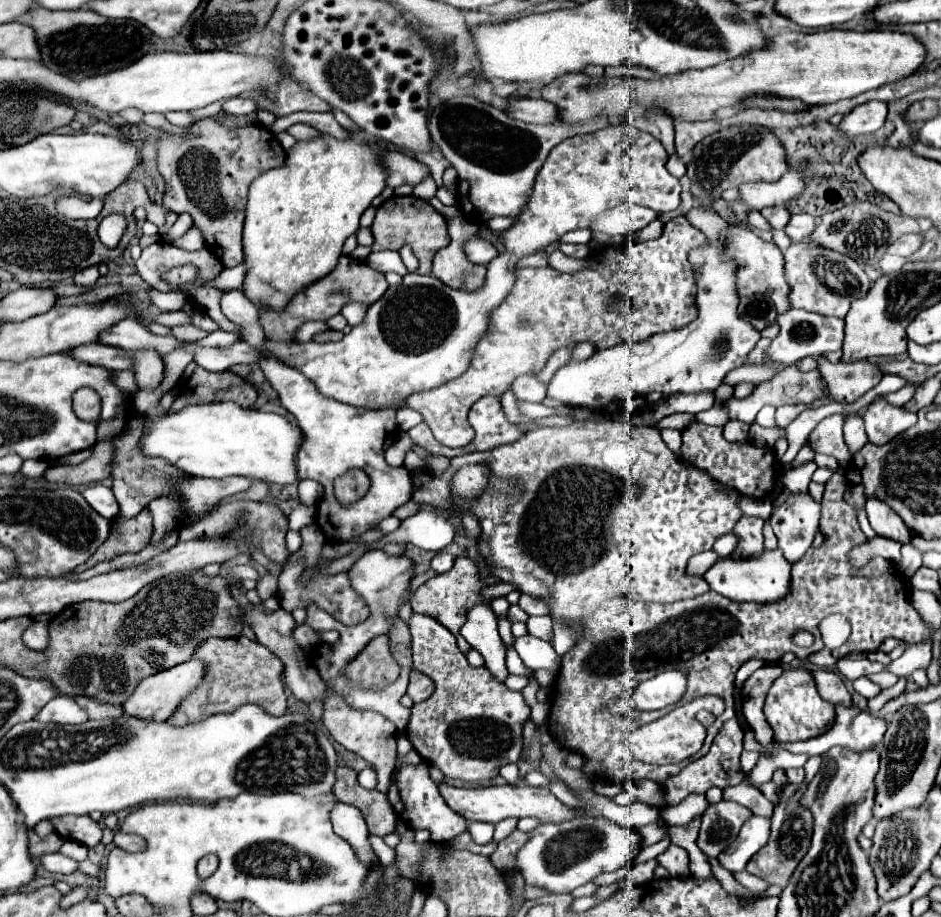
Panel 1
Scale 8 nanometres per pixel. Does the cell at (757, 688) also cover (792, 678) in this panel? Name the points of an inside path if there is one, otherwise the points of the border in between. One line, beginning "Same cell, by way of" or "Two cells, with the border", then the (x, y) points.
Two cells, with the border (774, 740), (771, 724), (768, 724), (767, 718), (764, 716), (764, 704), (771, 685), (784, 673), (785, 667)

